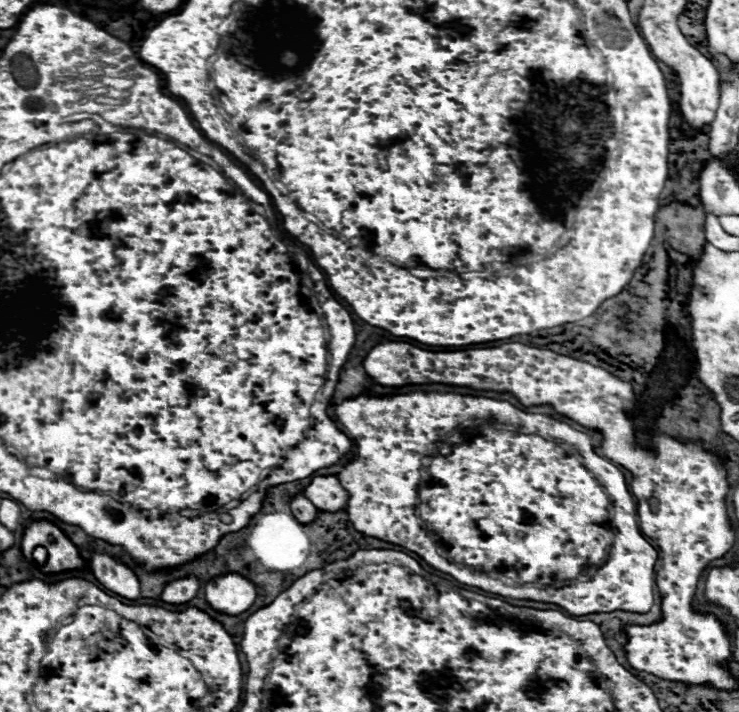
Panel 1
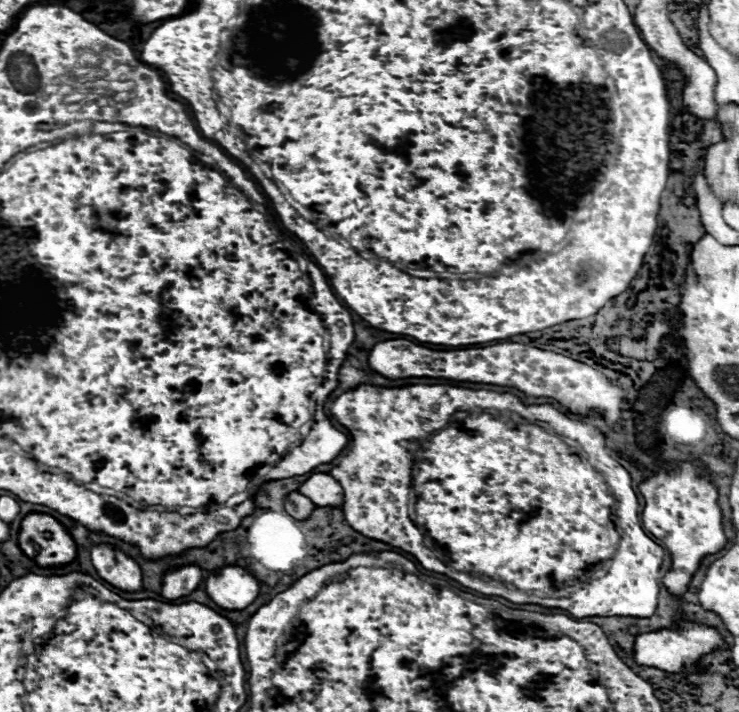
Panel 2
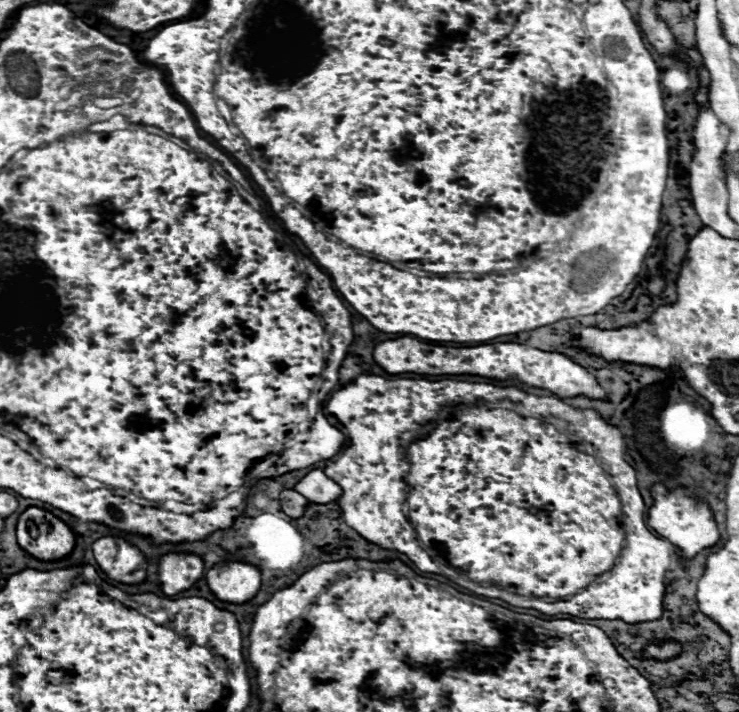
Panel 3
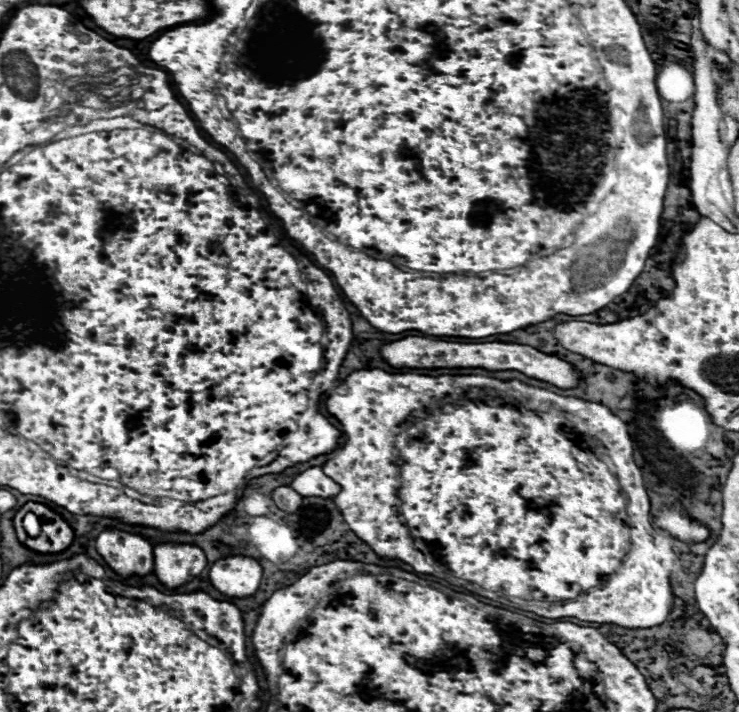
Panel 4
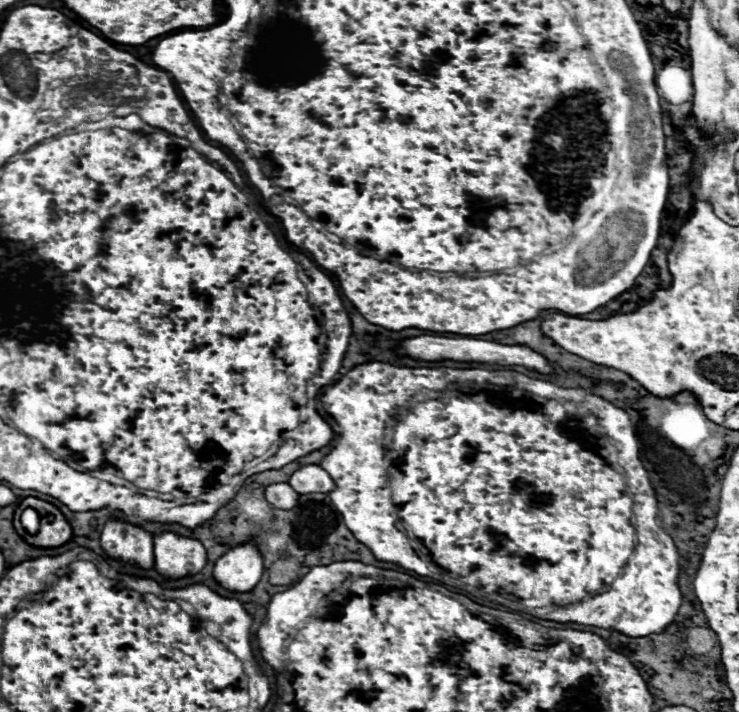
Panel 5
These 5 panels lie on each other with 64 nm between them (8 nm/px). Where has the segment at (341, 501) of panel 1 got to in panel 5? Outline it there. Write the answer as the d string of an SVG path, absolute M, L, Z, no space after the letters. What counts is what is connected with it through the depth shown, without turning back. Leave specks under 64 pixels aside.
M308 464L300 470L296 470L288 484L298 492L298 494L312 494L312 492L332 492L334 490L334 480L316 464Z

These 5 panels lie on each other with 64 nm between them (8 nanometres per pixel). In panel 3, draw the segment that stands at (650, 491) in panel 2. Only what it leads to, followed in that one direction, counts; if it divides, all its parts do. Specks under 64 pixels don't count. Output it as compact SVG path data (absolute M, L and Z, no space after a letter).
M656 484L652 488L652 498L654 498L654 506L648 510L646 524L652 530L656 530L660 536L668 538L674 546L678 546L686 558L694 558L702 548L714 546L720 540L720 532L714 524L710 508L698 504L696 498L692 498L686 490L682 488L668 490L664 484Z

